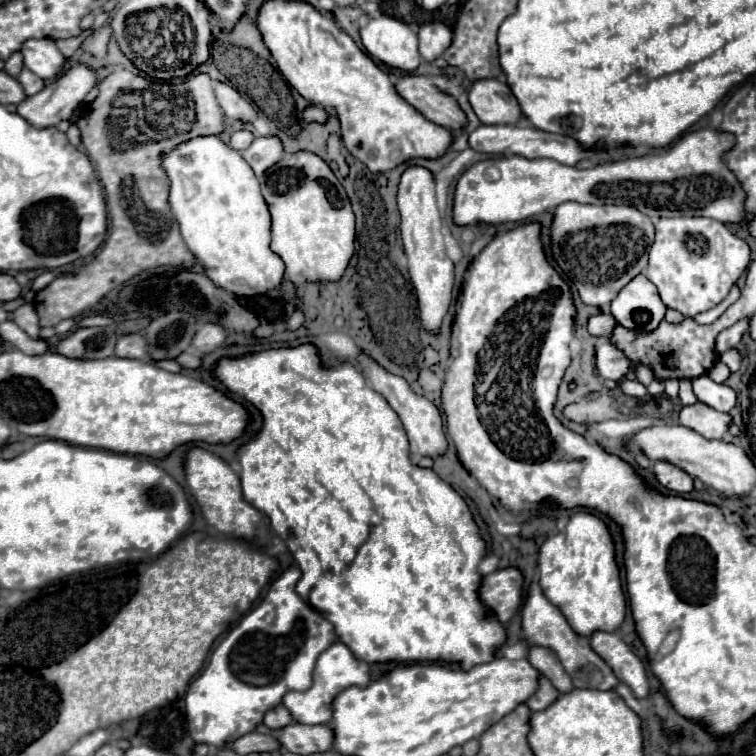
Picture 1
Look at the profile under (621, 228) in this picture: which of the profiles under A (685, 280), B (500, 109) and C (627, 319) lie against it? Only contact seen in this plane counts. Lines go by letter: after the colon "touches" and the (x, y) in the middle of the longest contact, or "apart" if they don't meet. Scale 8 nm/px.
A: touches (650, 246)
B: apart
C: touches (622, 287)

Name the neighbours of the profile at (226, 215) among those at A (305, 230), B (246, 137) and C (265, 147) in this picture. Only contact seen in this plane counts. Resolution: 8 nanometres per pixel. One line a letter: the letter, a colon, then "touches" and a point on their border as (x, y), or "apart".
A: touches (271, 229)
B: touches (232, 147)
C: touches (249, 166)

